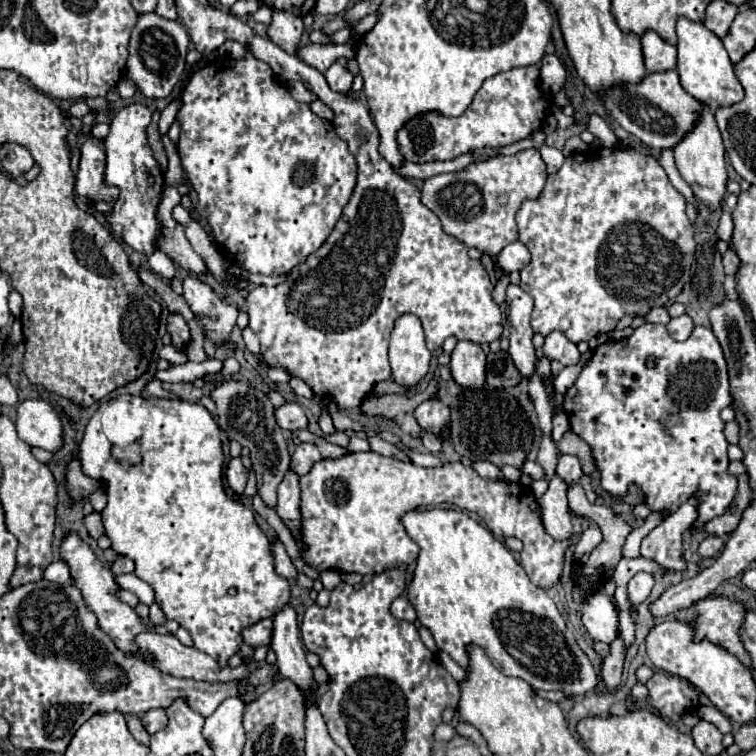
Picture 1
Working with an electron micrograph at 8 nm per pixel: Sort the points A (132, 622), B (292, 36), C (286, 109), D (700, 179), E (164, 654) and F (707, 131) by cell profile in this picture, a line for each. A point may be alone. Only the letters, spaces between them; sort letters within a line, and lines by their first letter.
A
B
C
D F
E

